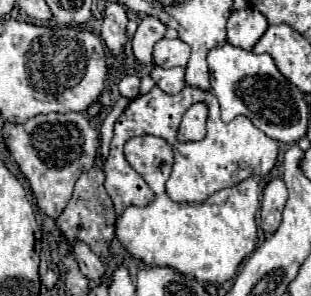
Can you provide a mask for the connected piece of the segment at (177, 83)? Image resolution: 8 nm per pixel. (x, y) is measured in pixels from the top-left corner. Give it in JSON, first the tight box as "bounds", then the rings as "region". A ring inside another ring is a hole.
{"bounds":[151,65,185,95],"region":[[[153,65],[153,71],[151,71],[151,79],[155,81],[155,85],[167,93],[167,95],[173,95],[173,93],[179,93],[185,83],[183,83],[183,75],[185,75],[185,69],[183,67],[173,67],[173,69],[163,69],[159,65]]]}

